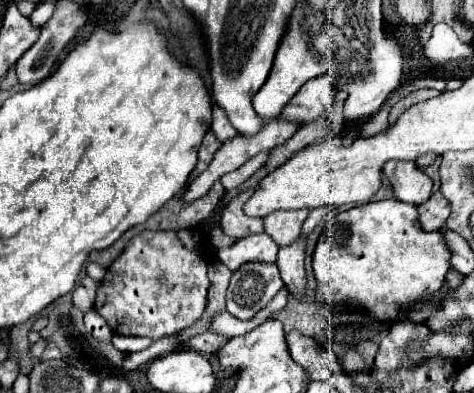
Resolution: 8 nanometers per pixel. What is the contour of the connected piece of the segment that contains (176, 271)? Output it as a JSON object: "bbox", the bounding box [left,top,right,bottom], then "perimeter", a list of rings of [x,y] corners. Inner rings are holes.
{"bbox":[94,231,208,341],"perimeter":[[[142,231],[108,267],[94,309],[108,321],[110,329],[156,341],[174,335],[202,315],[208,287],[206,261],[196,251],[182,247],[174,231]]]}

